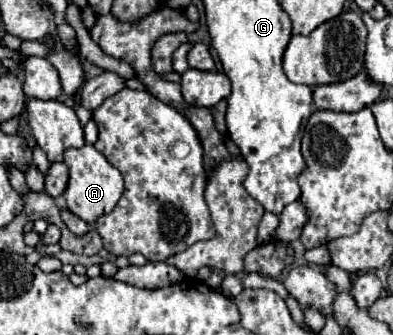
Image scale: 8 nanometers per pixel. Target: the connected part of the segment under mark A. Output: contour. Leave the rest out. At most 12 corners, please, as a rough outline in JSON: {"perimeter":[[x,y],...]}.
{"perimeter":[[93,145],[67,151],[67,209],[87,223],[111,213],[121,171]]}

